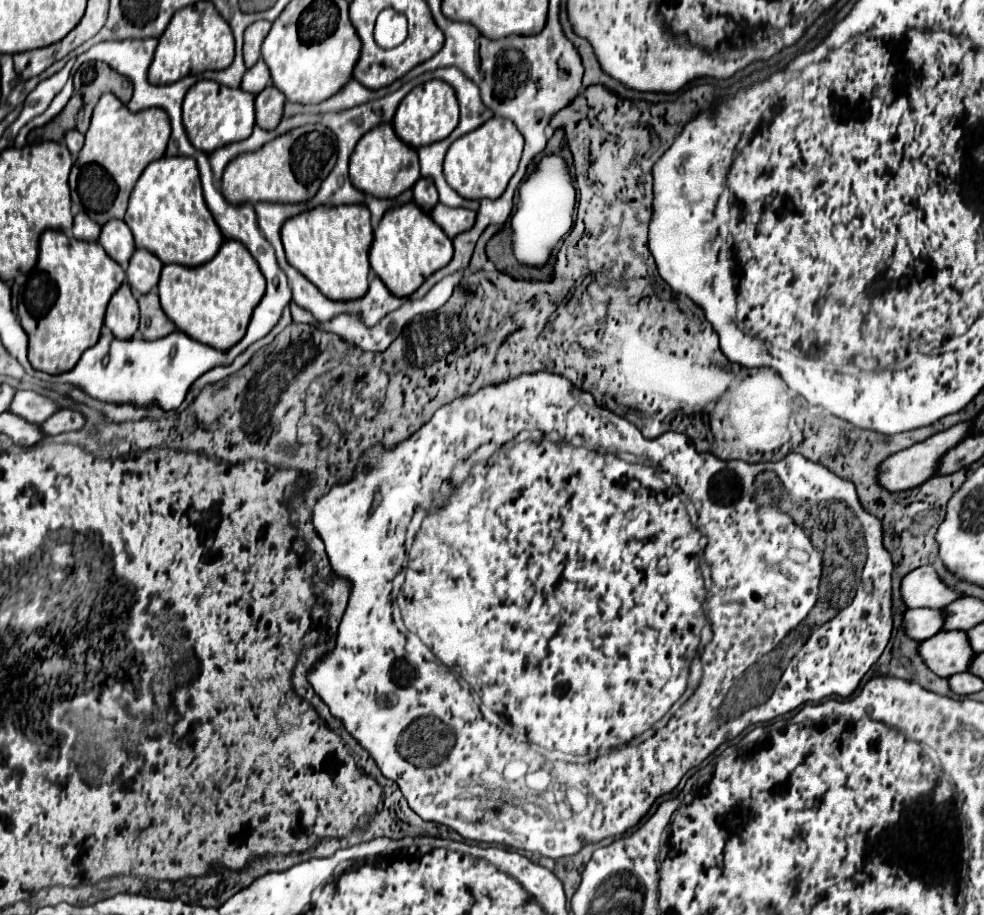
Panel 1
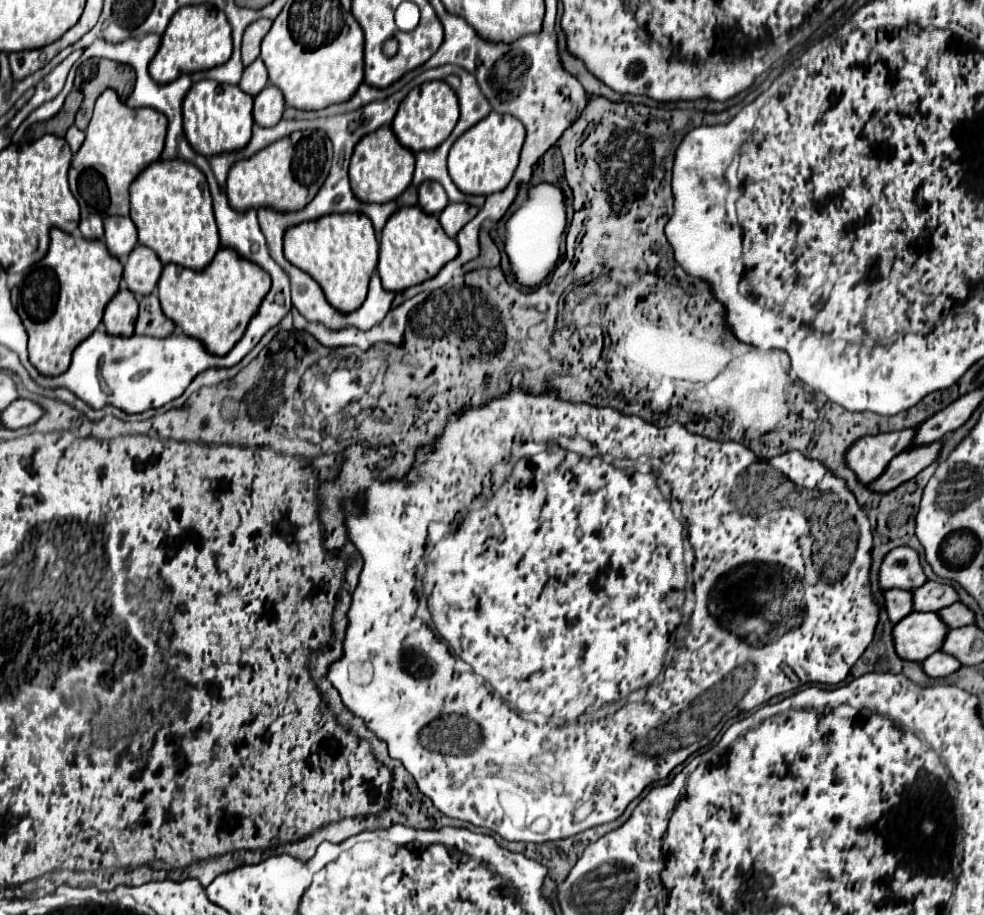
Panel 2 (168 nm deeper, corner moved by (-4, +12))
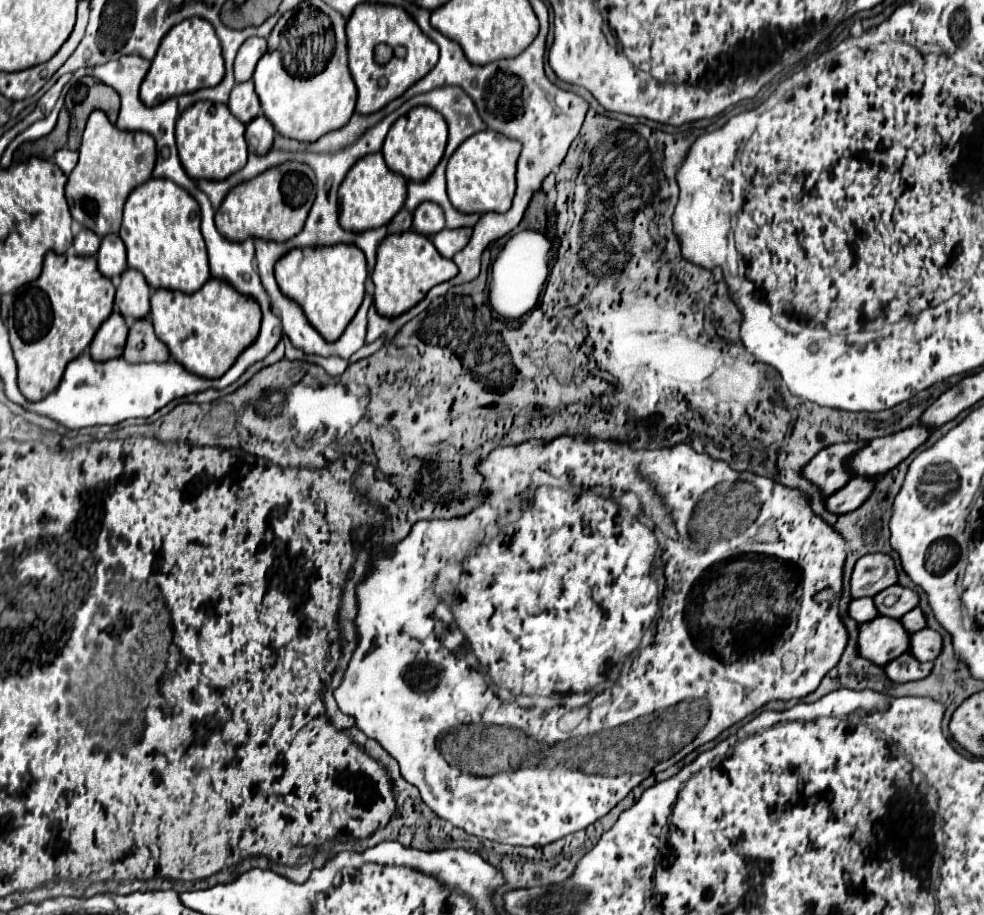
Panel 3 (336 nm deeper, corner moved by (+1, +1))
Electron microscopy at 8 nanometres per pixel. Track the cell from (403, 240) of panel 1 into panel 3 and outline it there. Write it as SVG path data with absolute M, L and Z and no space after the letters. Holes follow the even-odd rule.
M413 229L387 235L377 247L377 265L371 273L375 283L375 307L385 317L395 317L417 305L431 287L457 275L457 265L439 255L427 235L415 235Z

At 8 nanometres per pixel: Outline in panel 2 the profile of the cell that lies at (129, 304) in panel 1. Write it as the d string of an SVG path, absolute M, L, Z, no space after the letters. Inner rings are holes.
M122 288L106 306L104 312L104 328L110 336L132 336L134 334L134 322L138 316L138 302L128 292L128 288Z

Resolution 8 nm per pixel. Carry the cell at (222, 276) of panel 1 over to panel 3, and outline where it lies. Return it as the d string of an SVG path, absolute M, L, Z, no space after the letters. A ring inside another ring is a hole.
M211 277L195 293L155 289L151 295L151 323L175 361L195 375L215 379L255 341L261 323L261 307L253 297L239 293L227 281Z

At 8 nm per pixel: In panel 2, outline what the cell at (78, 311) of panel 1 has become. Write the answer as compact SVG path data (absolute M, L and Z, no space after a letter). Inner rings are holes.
M52 228L50 232L50 250L44 260L36 262L22 286L20 286L20 318L28 332L28 358L32 366L44 376L60 376L70 366L70 358L74 348L86 340L96 326L102 322L102 314L112 296L120 290L122 280L122 264L110 256L106 244L102 240L84 240L80 236L72 236Z

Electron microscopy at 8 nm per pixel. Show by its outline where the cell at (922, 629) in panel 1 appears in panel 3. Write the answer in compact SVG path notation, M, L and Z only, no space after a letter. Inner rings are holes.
M863 597L863 599L853 599L851 601L849 615L859 623L869 623L871 619L879 617L879 611L875 611L875 603L873 603L871 597Z

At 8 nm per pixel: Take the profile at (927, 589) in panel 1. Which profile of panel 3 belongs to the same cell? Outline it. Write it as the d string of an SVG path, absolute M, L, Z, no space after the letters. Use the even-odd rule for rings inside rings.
M873 553L865 555L855 563L851 577L851 595L859 597L875 597L879 591L897 585L899 575L891 555Z

